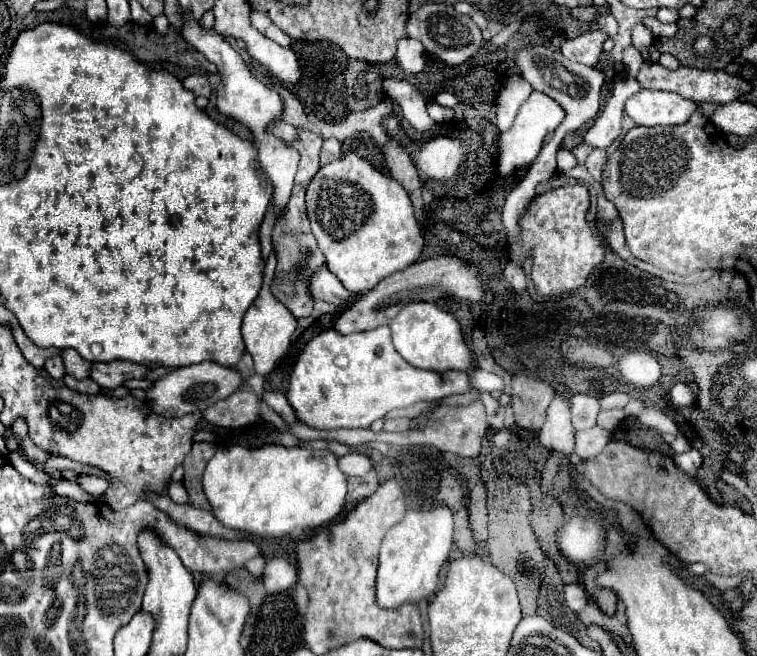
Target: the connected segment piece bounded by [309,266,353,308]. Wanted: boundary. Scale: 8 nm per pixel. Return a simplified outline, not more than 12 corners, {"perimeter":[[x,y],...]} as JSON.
{"perimeter":[[325,266],[309,278],[313,300],[337,308],[349,304],[351,292]]}

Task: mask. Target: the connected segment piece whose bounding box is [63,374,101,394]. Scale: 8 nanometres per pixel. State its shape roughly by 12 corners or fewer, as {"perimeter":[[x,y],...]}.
{"perimeter":[[69,374],[63,382],[81,394],[97,394],[101,388],[91,378],[77,380]]}

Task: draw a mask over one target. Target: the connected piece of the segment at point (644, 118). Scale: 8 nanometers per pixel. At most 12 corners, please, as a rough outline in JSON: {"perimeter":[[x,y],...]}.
{"perimeter":[[641,90],[625,102],[635,126],[679,126],[695,102]]}

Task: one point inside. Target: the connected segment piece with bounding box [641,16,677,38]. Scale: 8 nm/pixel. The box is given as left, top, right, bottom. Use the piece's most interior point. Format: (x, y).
(660, 30)

